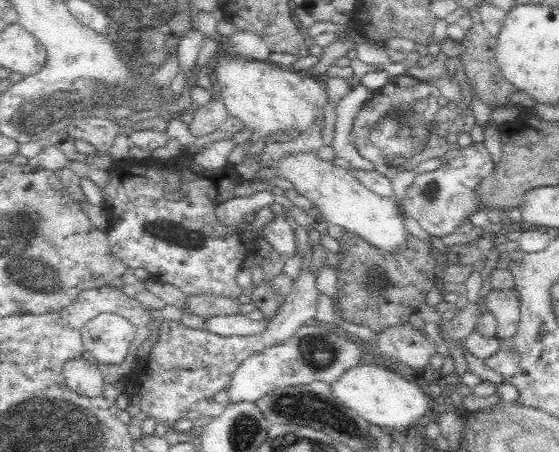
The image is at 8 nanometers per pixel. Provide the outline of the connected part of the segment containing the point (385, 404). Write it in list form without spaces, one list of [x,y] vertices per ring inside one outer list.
[[[361,362],[331,382],[329,389],[339,404],[355,411],[369,424],[389,427],[396,432],[405,433],[417,421],[430,417],[430,396],[425,395],[415,380],[408,381],[386,366]]]

